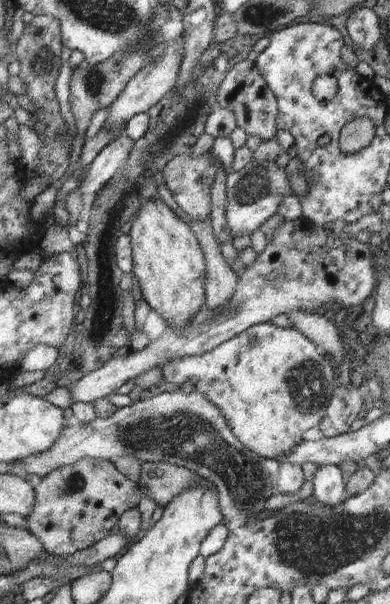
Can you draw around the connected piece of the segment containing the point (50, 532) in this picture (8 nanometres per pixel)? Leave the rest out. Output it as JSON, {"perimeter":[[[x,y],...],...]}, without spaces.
{"perimeter":[[[82,458],[72,465],[49,471],[33,483],[34,505],[24,517],[27,530],[35,535],[48,554],[75,554],[110,535],[120,516],[137,508],[143,498],[142,488],[128,479],[108,460]]]}

